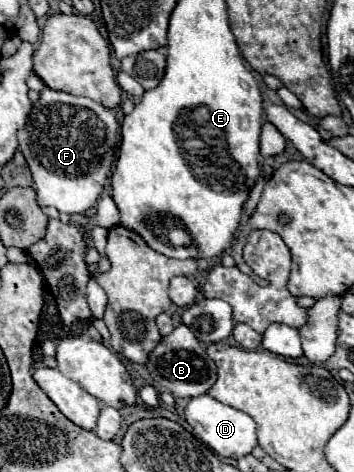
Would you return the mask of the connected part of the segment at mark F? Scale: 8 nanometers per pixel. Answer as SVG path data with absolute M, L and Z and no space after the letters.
M45 88L41 92L39 102L33 104L33 110L27 118L27 126L17 134L19 152L25 156L31 174L33 174L33 188L37 192L37 202L41 206L53 206L63 214L83 214L91 206L95 206L109 170L115 160L115 144L117 144L117 118L115 114L83 96L71 96L67 92L57 92Z

